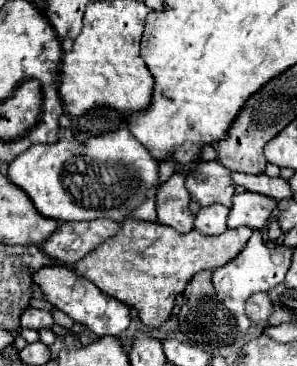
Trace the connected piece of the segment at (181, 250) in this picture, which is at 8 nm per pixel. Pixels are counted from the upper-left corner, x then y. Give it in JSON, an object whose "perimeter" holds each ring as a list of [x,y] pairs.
{"perimeter":[[[126,220],[116,236],[108,238],[96,250],[86,254],[74,266],[74,270],[80,276],[88,278],[106,296],[112,296],[122,304],[136,308],[140,320],[148,328],[158,328],[170,318],[174,300],[184,292],[190,278],[202,270],[214,270],[234,260],[250,236],[252,228],[248,226],[226,230],[224,234],[210,238],[202,236],[198,230],[178,234],[170,226]]]}

